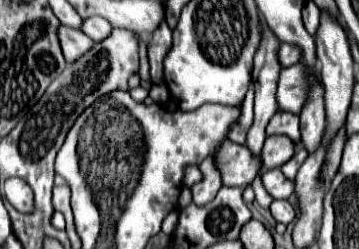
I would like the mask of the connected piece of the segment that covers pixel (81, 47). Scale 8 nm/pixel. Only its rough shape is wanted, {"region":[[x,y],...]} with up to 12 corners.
{"region":[[59,26],[59,44],[67,62],[91,50],[81,30]]}

